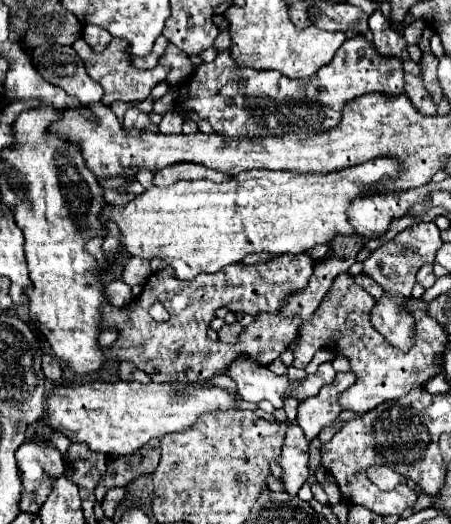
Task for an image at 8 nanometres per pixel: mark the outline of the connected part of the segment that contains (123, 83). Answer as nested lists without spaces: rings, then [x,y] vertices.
[[[83,37],[73,43],[73,49],[75,49],[77,55],[83,59],[89,77],[103,87],[103,91],[105,91],[103,103],[105,103],[105,105],[111,105],[111,103],[115,103],[115,101],[125,101],[125,103],[143,101],[143,99],[149,97],[151,89],[153,89],[157,83],[165,81],[165,77],[167,77],[167,73],[169,73],[169,69],[163,67],[163,65],[157,65],[155,69],[147,69],[147,71],[133,67],[131,55],[129,55],[129,43],[121,41],[119,37],[111,39],[111,43],[107,45],[107,49],[105,49],[103,53],[93,53],[93,49],[89,49],[89,45],[85,45],[85,39],[83,39]]]

